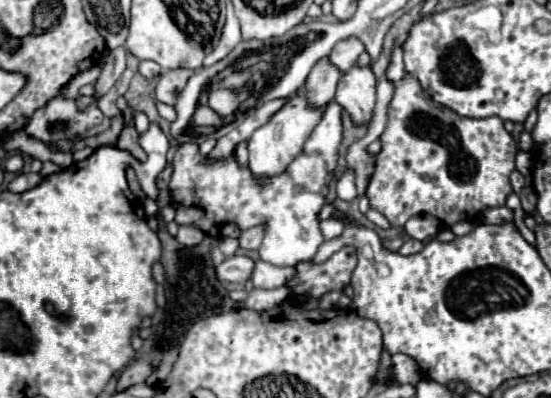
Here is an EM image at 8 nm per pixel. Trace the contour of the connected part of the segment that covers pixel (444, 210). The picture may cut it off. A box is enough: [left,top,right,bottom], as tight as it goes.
[367,44,517,226]

